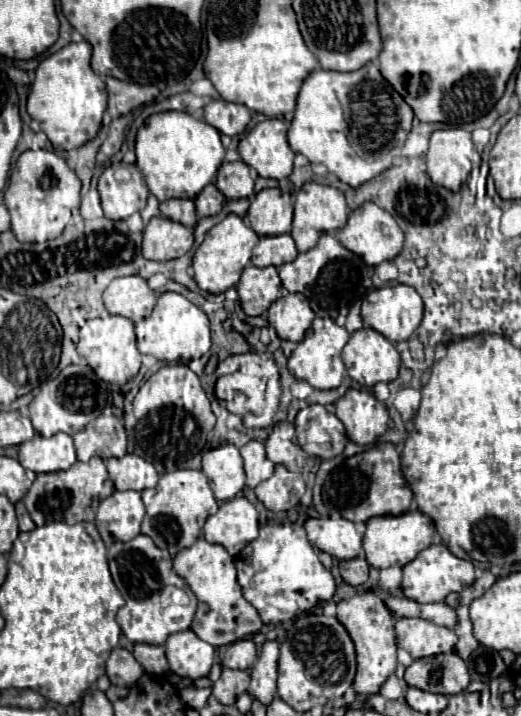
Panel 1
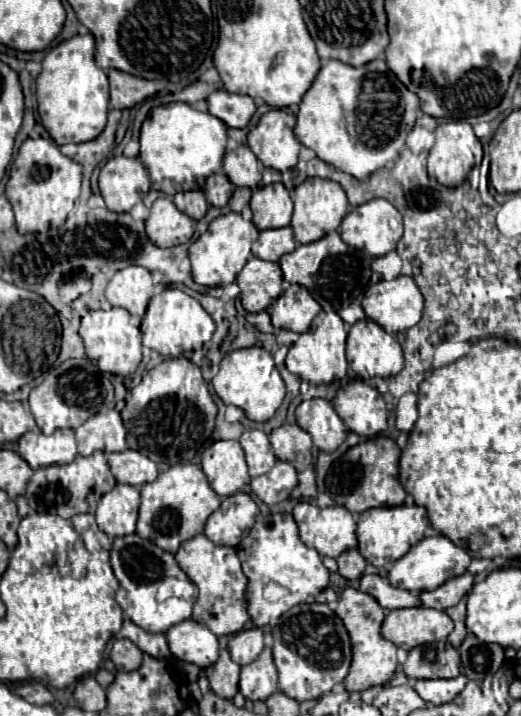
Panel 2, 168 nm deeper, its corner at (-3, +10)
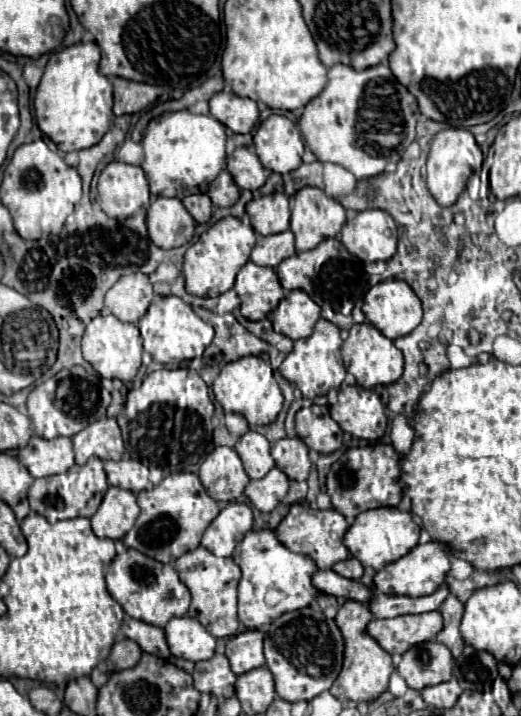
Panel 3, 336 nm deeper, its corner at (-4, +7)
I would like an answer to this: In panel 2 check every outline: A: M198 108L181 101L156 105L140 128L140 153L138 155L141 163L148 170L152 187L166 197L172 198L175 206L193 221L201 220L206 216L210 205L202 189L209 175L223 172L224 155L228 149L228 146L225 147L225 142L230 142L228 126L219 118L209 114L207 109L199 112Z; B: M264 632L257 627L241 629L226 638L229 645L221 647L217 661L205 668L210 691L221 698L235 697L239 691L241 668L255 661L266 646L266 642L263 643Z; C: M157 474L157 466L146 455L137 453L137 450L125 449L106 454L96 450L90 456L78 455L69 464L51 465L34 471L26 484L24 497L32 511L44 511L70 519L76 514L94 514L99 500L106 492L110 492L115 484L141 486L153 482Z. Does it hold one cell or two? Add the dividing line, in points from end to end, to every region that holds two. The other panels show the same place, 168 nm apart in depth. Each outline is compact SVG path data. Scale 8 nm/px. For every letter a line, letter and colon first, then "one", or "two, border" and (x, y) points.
A: two, border (201, 190), (178, 191), (170, 197)
B: two, border (226, 646), (230, 657), (242, 666)
C: two, border (105, 454), (106, 464), (117, 482)

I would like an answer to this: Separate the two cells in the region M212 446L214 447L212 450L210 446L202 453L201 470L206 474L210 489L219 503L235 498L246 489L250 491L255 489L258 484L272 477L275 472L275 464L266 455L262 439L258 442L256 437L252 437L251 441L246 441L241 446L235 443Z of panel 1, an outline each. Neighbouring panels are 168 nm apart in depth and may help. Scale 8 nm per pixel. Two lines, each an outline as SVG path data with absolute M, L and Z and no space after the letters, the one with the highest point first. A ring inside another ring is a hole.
M252 437L251 441L246 441L239 446L239 451L245 470L245 487L253 490L258 484L268 480L275 472L275 464L266 455L266 449L262 439L256 440Z
M235 443L212 445L202 453L201 470L206 474L208 484L219 503L242 494L245 487L245 470Z

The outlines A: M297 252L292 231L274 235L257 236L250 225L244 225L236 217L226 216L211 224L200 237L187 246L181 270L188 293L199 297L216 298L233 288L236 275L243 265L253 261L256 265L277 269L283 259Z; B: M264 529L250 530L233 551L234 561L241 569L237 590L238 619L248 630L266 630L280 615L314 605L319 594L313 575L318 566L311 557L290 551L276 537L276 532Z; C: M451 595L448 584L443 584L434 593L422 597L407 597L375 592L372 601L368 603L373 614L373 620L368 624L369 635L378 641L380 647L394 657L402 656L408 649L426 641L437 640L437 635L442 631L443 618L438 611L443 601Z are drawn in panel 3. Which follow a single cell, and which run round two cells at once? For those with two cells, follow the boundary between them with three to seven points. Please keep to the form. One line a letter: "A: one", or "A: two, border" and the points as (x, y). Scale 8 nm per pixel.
A: two, border (257, 236), (250, 251), (249, 258), (251, 260)
B: one
C: two, border (437, 611), (430, 610), (385, 618), (373, 618)

